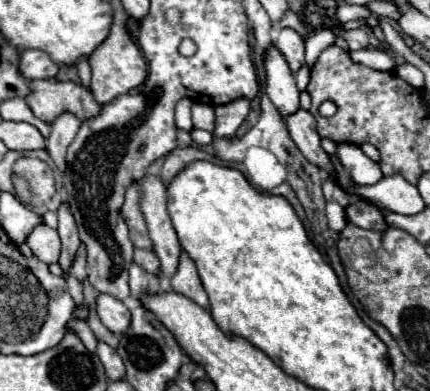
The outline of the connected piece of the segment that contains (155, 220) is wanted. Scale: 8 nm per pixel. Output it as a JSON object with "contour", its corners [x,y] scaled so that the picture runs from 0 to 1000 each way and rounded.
{"contour":[[[351,445],[323,460],[323,471],[333,481],[328,542],[342,563],[342,583],[360,629],[360,650],[374,665],[374,696],[384,711],[402,711],[416,685],[421,629],[412,614],[412,593],[398,573],[398,558],[388,547],[388,496],[384,496],[388,481],[374,455],[351,450]]]}

